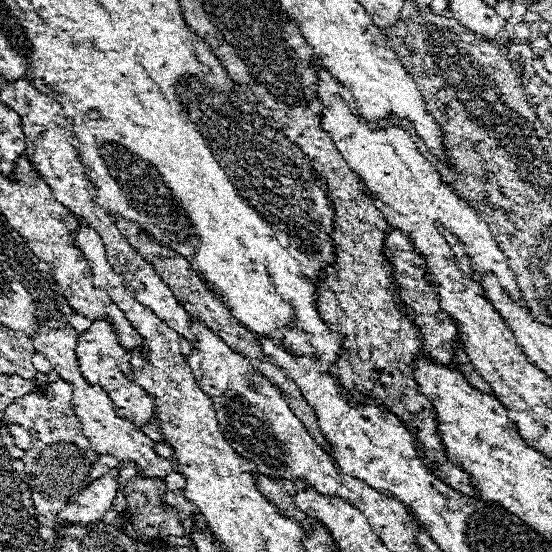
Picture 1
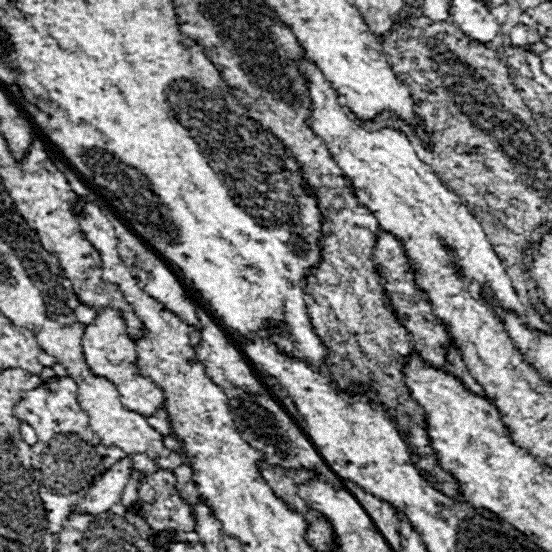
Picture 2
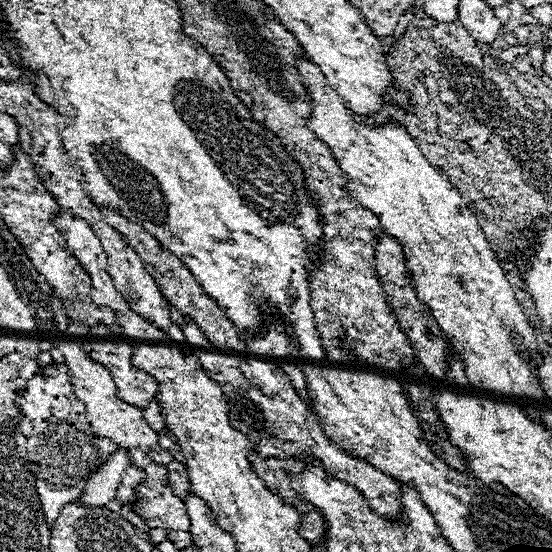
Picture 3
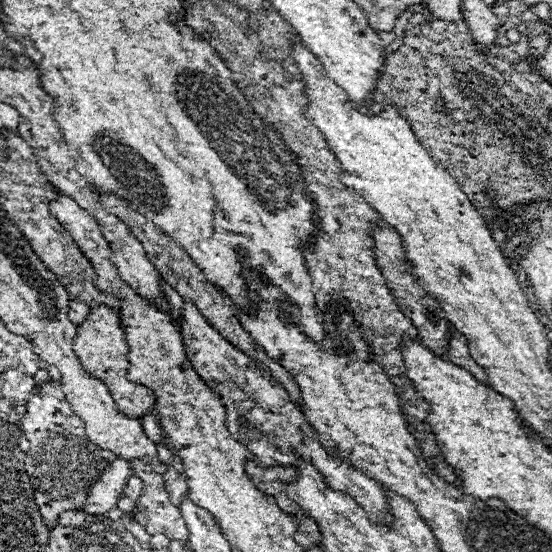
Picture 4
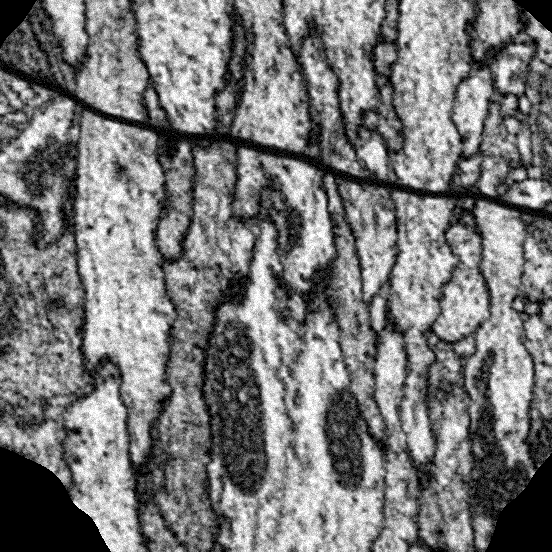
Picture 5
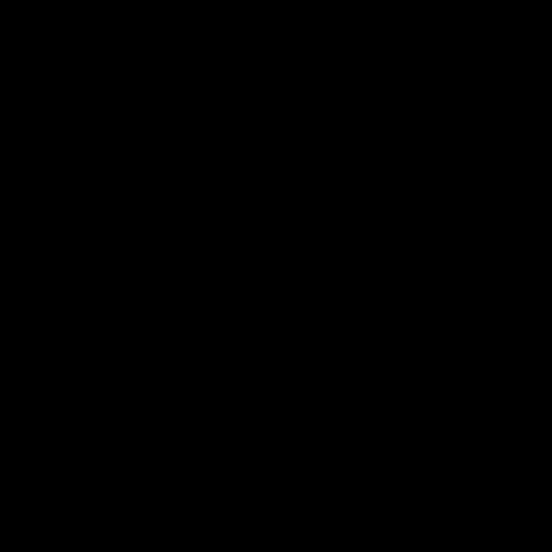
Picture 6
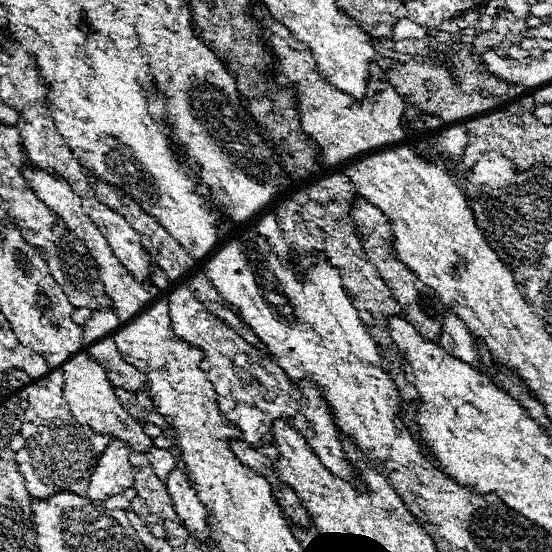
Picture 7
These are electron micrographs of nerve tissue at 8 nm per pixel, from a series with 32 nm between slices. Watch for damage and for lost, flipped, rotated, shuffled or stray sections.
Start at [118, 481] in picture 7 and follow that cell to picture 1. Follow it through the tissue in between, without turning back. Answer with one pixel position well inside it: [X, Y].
[91, 507]

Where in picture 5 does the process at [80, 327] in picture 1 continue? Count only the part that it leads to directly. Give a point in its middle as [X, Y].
[466, 346]

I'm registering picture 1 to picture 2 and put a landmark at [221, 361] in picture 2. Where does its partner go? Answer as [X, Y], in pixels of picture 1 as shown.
[211, 369]

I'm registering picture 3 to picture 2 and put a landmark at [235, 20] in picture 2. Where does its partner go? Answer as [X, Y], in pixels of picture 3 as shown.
[239, 23]

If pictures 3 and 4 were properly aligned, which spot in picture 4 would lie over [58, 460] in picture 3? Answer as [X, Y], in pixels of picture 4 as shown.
[56, 472]

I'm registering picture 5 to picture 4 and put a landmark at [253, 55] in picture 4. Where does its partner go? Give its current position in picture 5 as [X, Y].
[179, 468]

